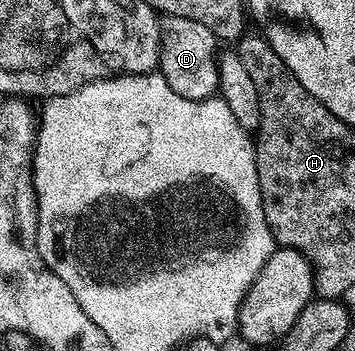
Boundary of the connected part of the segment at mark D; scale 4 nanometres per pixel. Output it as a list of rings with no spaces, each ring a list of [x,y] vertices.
[[[165,16],[161,20],[161,63],[160,75],[165,77],[167,86],[188,100],[207,100],[218,91],[219,41],[217,37],[191,18]]]

